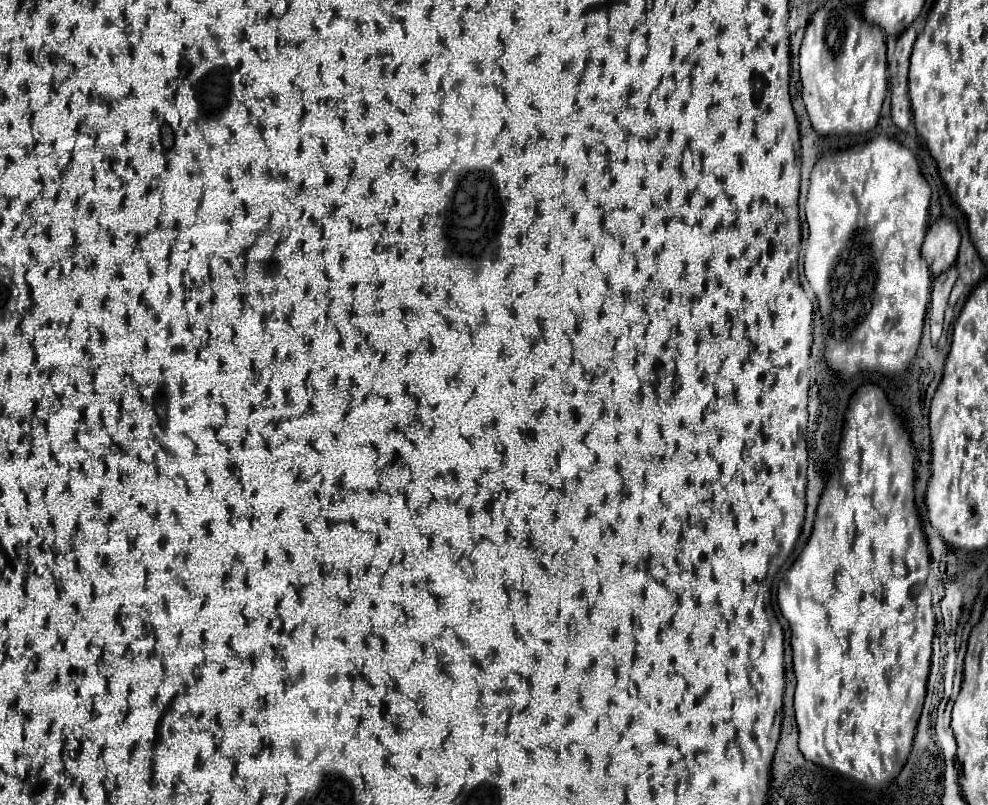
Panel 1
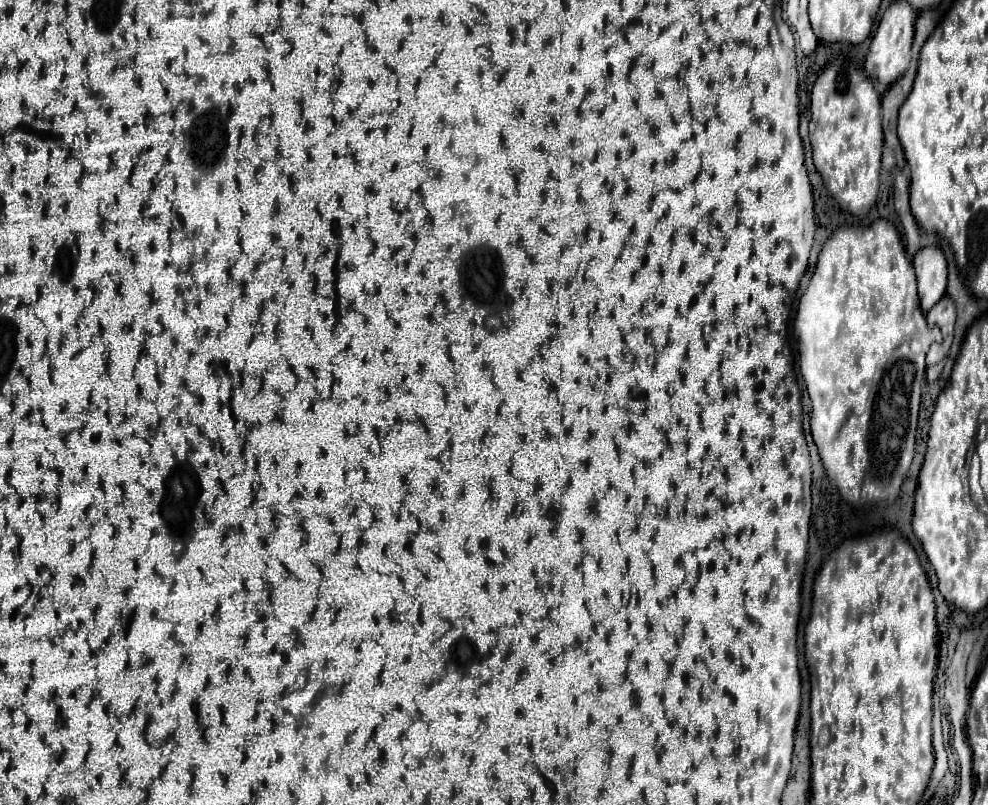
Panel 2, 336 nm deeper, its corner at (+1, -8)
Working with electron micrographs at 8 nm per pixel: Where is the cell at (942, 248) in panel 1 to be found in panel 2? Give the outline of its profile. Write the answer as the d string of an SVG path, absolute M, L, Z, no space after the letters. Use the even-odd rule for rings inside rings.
M923 247L913 259L913 269L919 283L919 303L923 311L929 311L937 299L945 295L947 287L947 261L941 249Z

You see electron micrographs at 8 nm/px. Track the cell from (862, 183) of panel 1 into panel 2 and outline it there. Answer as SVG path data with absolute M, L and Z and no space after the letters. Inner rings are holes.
M893 223L839 227L817 261L815 275L803 293L795 317L799 367L811 395L811 431L827 477L851 505L893 503L901 491L915 453L925 355L933 331L925 323L917 297L917 279L905 245Z

